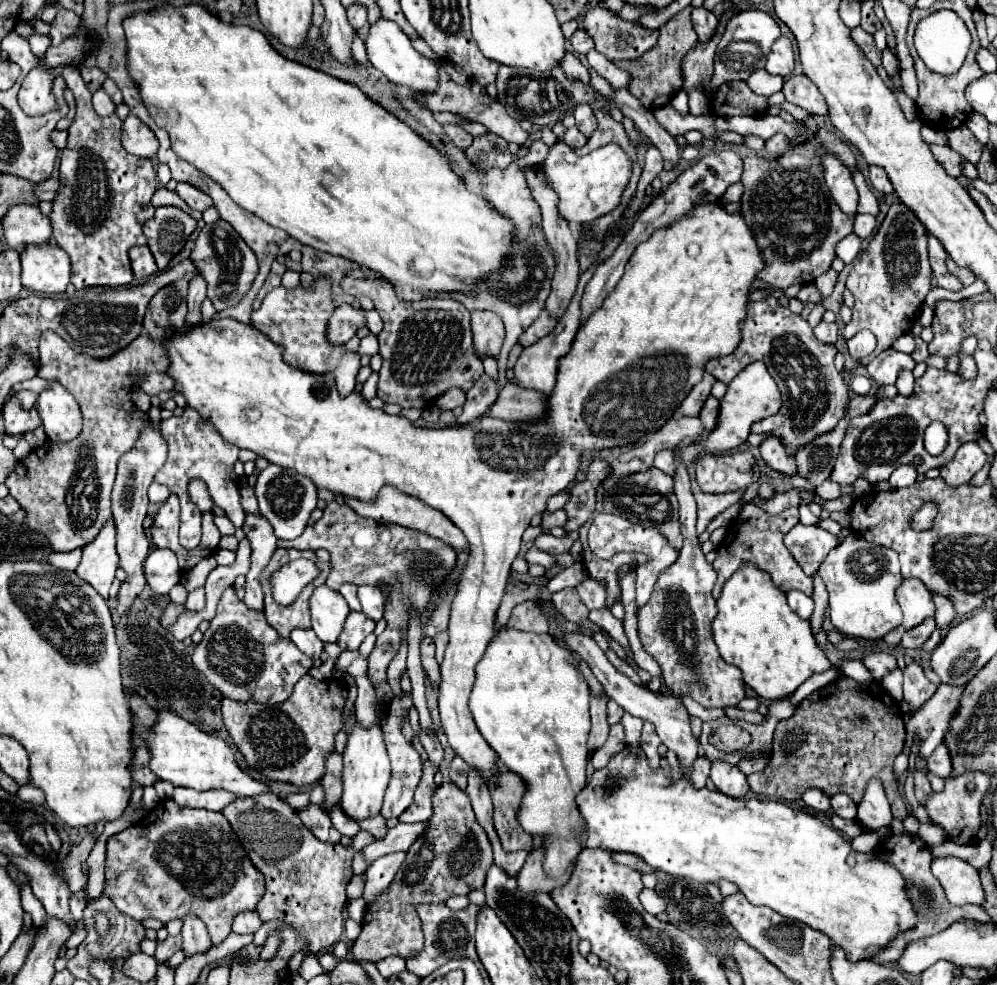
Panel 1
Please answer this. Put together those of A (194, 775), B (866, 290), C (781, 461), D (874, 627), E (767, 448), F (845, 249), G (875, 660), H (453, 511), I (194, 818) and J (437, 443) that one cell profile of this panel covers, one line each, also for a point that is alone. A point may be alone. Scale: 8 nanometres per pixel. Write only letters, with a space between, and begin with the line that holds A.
A
B
C E
D
F
G
H J
I

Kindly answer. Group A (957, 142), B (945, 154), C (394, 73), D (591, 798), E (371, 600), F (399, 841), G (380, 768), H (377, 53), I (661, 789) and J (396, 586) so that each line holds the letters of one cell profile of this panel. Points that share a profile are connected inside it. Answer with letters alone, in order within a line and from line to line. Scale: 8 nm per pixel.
A
B
C H
D I
E
F
G
J

